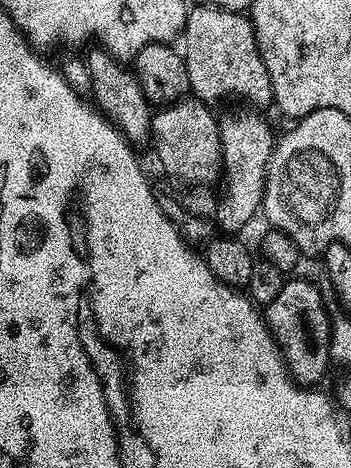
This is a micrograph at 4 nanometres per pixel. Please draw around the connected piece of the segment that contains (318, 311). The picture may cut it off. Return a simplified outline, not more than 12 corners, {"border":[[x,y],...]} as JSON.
{"border":[[297,276],[264,306],[294,381],[331,368],[326,298]]}

